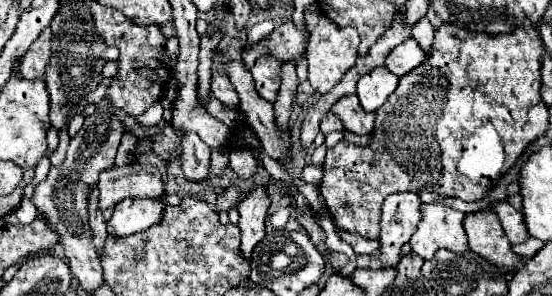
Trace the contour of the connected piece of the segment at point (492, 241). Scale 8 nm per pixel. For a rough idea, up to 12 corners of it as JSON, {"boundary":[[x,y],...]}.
{"boundary":[[468,213],[470,249],[492,265],[524,265],[496,213]]}

